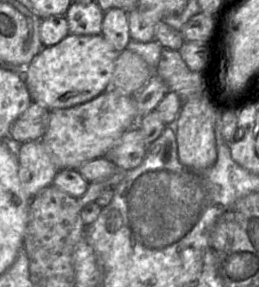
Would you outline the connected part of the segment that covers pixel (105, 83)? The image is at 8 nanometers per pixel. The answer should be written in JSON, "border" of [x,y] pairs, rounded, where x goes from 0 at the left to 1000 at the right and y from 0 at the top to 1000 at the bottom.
{"border":[[[263,118],[197,164],[166,164],[89,240],[89,268],[124,355],[162,362],[193,387],[274,376],[351,352],[425,310],[456,185],[398,122],[301,125]]]}

